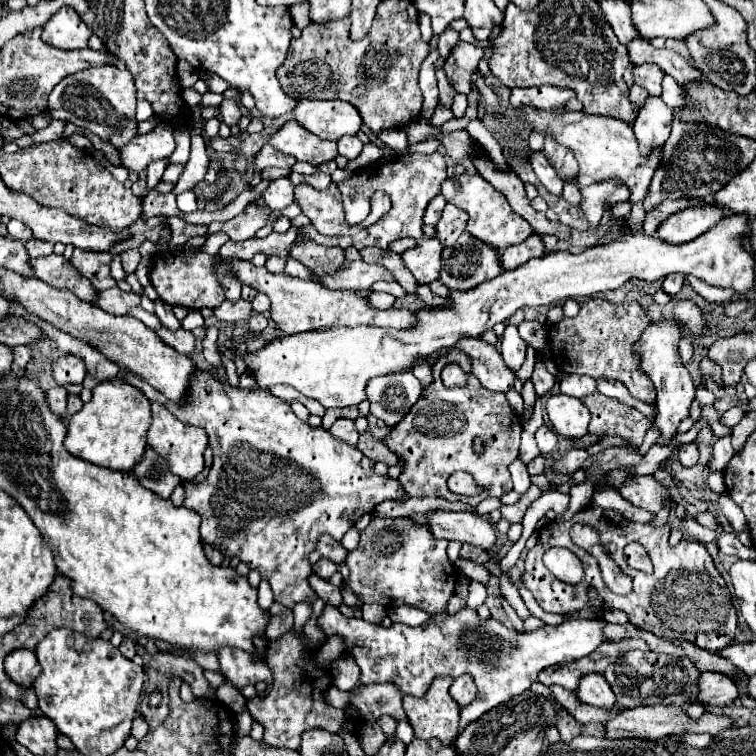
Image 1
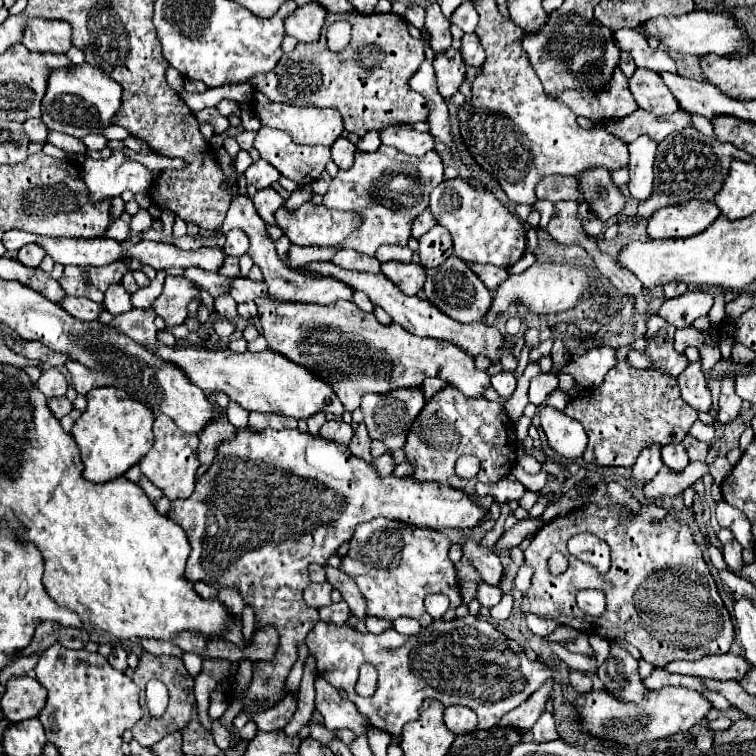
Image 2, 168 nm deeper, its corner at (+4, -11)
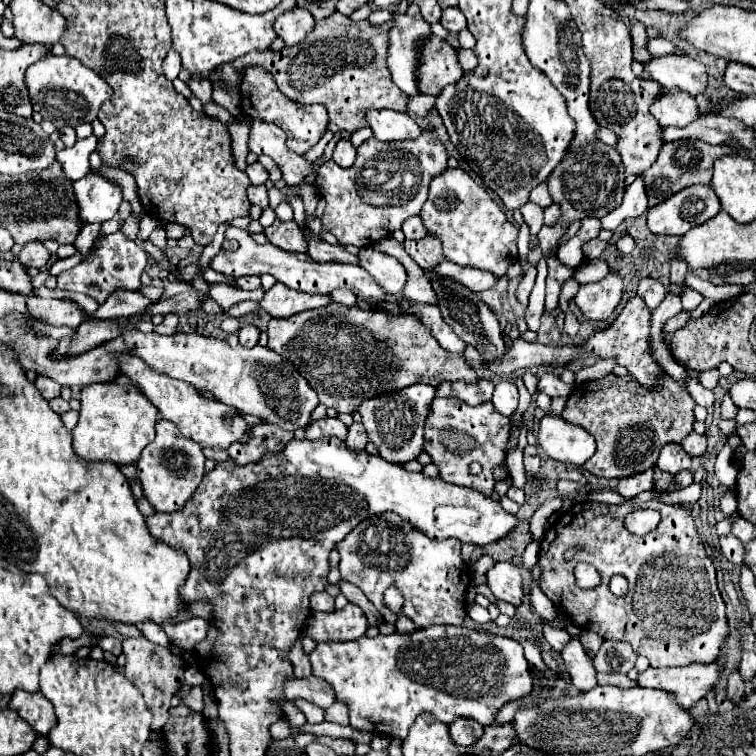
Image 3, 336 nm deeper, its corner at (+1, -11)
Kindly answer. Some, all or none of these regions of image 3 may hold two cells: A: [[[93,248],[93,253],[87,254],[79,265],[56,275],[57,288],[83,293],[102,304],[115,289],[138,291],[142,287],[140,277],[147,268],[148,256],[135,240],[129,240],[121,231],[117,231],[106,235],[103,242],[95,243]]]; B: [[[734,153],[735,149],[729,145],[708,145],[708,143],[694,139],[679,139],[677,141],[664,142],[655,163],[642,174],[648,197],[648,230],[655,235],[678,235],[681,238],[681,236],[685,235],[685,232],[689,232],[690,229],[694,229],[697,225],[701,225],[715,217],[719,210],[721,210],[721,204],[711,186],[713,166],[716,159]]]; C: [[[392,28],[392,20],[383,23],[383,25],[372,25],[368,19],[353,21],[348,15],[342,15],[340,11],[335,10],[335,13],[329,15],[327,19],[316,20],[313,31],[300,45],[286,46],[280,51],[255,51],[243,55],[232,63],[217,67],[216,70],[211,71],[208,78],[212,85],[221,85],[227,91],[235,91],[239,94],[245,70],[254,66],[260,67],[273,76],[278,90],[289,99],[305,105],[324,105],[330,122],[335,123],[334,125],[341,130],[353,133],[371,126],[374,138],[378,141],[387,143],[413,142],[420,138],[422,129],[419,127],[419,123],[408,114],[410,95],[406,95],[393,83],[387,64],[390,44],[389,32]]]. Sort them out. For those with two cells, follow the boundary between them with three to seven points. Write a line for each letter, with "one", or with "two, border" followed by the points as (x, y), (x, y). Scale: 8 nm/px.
A: one
B: two, border (710, 185), (687, 186), (683, 190), (671, 194), (663, 202), (648, 208)
C: two, border (407, 113), (392, 108), (371, 109), (365, 115), (370, 125)

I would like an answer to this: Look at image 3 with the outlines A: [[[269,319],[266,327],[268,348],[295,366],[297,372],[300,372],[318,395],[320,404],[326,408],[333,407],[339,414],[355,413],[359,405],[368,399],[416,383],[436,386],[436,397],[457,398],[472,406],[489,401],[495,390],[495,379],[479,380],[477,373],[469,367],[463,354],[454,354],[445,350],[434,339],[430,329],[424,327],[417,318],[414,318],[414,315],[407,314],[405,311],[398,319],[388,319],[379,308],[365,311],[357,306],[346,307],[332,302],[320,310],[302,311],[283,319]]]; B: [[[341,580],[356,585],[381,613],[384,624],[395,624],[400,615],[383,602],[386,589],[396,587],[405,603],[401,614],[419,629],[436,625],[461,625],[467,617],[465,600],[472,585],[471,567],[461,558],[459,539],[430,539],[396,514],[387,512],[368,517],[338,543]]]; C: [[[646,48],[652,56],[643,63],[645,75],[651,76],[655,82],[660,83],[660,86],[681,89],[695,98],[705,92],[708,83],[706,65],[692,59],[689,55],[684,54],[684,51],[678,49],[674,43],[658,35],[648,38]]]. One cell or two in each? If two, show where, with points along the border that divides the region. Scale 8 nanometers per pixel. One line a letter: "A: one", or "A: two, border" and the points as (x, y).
A: two, border (480, 380), (473, 383), (462, 380), (442, 380), (436, 386)
B: one
C: two, border (683, 54), (670, 53), (652, 56)

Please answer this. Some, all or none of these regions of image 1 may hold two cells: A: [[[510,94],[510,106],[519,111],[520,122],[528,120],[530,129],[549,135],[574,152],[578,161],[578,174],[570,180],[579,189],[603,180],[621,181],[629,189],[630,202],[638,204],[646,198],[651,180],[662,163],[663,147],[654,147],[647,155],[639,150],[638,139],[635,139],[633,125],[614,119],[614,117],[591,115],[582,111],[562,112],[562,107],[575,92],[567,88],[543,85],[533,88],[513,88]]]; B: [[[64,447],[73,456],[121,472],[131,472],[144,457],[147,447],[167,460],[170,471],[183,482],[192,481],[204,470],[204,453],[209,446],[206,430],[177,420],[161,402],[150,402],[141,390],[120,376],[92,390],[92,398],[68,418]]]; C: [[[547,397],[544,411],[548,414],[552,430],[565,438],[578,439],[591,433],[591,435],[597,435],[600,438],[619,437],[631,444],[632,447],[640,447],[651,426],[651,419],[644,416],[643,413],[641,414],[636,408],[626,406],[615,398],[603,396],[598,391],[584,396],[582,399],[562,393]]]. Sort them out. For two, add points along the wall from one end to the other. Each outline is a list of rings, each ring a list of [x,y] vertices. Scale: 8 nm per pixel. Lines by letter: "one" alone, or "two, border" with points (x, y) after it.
A: two, border (561, 108), (544, 110), (542, 108), (525, 107), (518, 110)
B: two, border (151, 402), (151, 422), (146, 432), (147, 446)
C: two, border (581, 399), (590, 415), (588, 432)

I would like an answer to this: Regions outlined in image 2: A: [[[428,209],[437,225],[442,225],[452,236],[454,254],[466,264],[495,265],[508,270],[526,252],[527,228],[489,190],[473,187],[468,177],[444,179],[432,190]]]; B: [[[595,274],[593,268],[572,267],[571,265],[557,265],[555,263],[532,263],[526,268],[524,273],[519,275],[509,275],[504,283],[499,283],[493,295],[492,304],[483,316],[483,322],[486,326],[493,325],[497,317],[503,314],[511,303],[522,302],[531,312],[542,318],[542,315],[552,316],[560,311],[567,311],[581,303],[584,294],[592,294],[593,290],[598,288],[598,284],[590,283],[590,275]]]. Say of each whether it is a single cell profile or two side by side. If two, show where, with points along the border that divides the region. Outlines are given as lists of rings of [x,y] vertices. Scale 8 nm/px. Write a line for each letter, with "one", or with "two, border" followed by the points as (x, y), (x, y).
A: one
B: one

